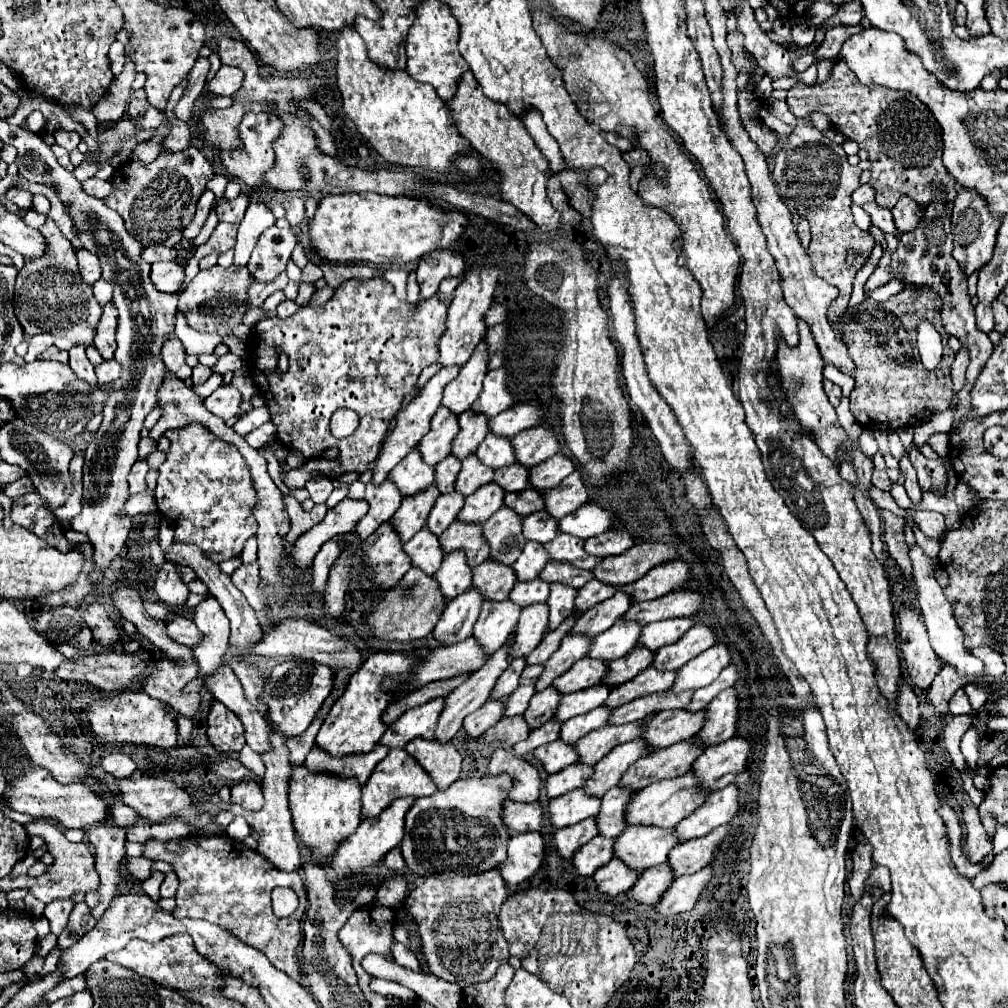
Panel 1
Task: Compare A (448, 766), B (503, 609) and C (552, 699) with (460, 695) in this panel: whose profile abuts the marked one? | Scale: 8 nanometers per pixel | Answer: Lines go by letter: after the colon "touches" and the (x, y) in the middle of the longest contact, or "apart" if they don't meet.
A: touches (441, 742)
B: touches (501, 647)
C: apart

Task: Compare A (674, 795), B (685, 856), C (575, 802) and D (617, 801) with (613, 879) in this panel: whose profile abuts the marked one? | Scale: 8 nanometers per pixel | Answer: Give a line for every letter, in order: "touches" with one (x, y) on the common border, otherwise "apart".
A: apart
B: apart
C: apart
D: apart

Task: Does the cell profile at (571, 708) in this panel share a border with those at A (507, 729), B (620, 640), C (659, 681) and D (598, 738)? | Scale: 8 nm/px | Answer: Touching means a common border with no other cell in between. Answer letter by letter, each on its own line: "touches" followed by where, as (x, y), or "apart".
A: apart
B: apart
C: touches (607, 696)
D: apart

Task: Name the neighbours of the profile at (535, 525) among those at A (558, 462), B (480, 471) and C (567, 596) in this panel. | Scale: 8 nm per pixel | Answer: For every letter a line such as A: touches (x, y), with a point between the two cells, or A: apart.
A: apart
B: apart
C: apart

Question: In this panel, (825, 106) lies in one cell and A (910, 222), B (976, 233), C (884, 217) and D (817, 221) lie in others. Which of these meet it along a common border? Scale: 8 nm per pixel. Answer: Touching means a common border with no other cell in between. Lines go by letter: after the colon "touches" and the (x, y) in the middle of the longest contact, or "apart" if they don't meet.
A: touches (911, 198)
B: touches (955, 195)
C: touches (881, 205)
D: touches (805, 120)

